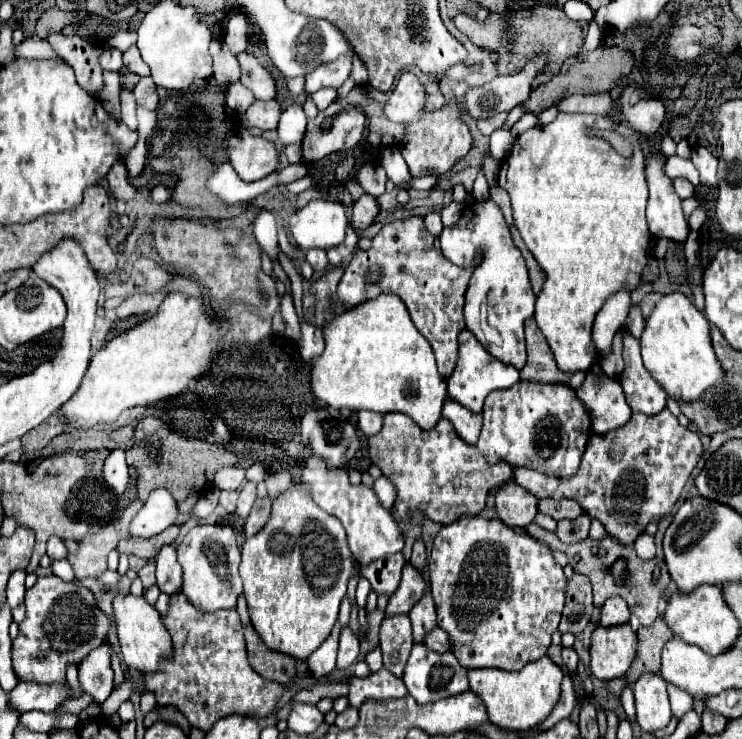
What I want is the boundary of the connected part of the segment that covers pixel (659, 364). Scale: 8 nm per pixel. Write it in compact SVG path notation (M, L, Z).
M671 291L657 301L653 311L645 319L645 329L639 343L645 369L671 399L681 397L695 401L705 393L707 387L713 387L719 379L723 379L723 369L719 367L717 355L711 345L709 321L679 291Z

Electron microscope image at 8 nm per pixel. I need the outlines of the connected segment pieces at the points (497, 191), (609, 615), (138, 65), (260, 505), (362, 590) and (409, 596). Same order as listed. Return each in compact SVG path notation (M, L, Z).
M491 187L491 199L501 207L501 211L503 211L503 215L505 215L505 221L509 223L509 225L513 225L513 219L511 219L511 205L509 205L509 195L501 189L501 187Z
M611 597L607 599L607 603L601 607L601 625L603 627L613 627L613 625L621 625L629 621L629 607L625 603L625 599L619 597Z
M135 45L129 47L129 49L123 53L123 63L125 63L125 67L127 67L131 73L137 73L139 77L149 75L147 65L143 63L143 59L141 59L141 55L139 55L139 49L137 49Z
M269 497L257 499L245 521L245 537L251 537L259 529L263 529L263 525L269 521L269 515L271 515L271 499Z
M361 577L359 579L359 585L357 585L357 605L359 607L363 607L365 609L365 605L367 605L367 595L371 593L371 583L365 579L365 577Z
M405 563L403 575L401 575L401 583L399 583L397 591L391 595L389 605L385 609L385 615L409 613L411 607L421 599L421 595L425 591L425 585L427 583L423 581L421 573L411 563Z

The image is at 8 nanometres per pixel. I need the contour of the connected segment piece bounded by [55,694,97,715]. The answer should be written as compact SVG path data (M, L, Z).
M85 694L81 698L68 699L55 711L55 715L69 712L79 714L82 710L86 709L90 703L97 703L97 701L88 694Z

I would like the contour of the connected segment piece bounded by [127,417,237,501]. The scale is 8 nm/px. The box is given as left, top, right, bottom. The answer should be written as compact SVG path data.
M147 417L135 427L135 445L127 451L127 465L137 469L139 499L145 501L153 489L165 487L175 501L185 501L189 491L205 491L213 485L213 475L223 465L233 465L237 457L221 445L185 439L173 433L161 419Z

